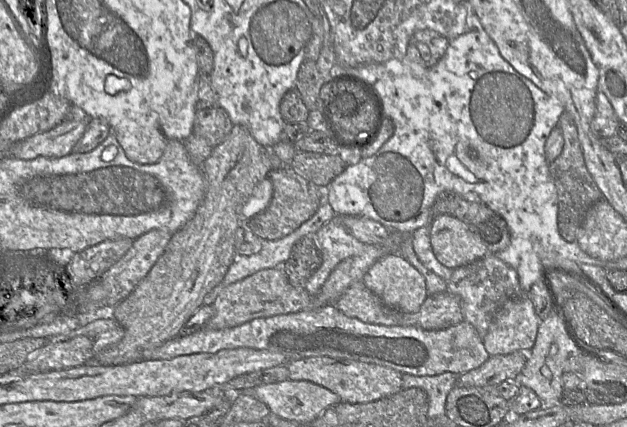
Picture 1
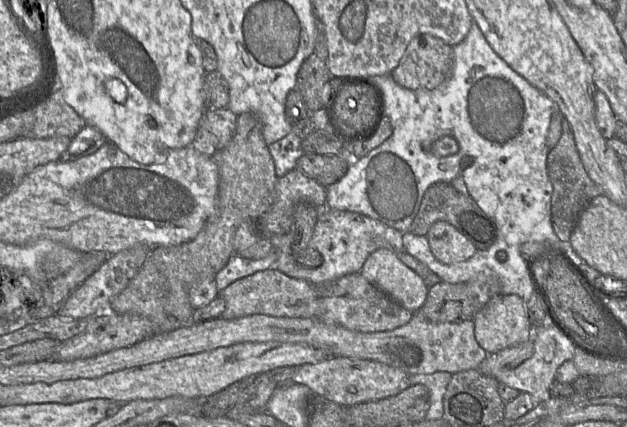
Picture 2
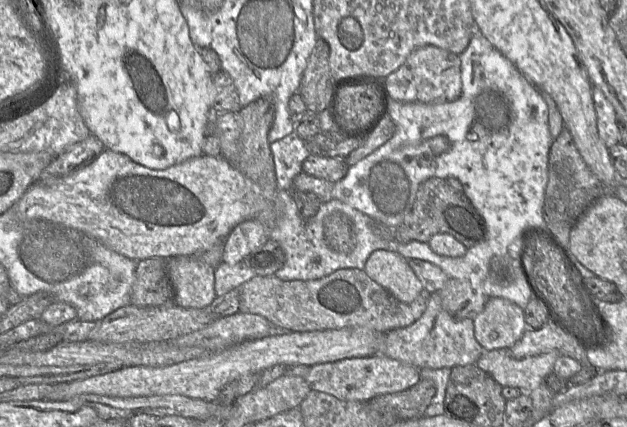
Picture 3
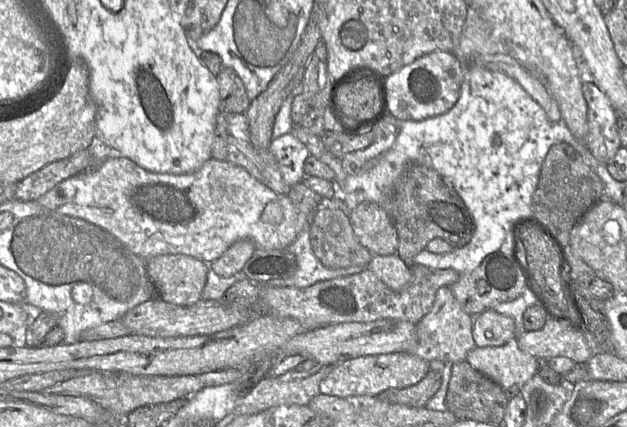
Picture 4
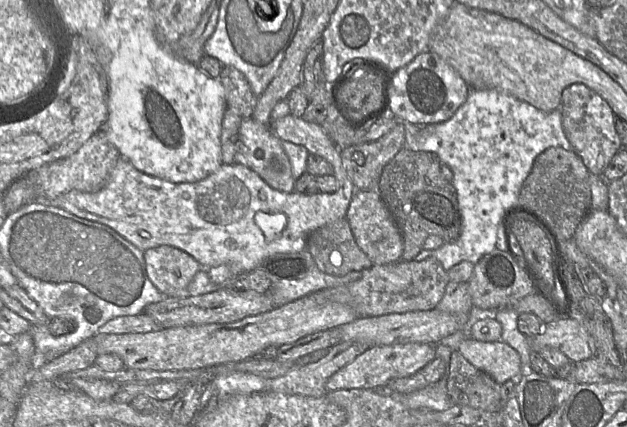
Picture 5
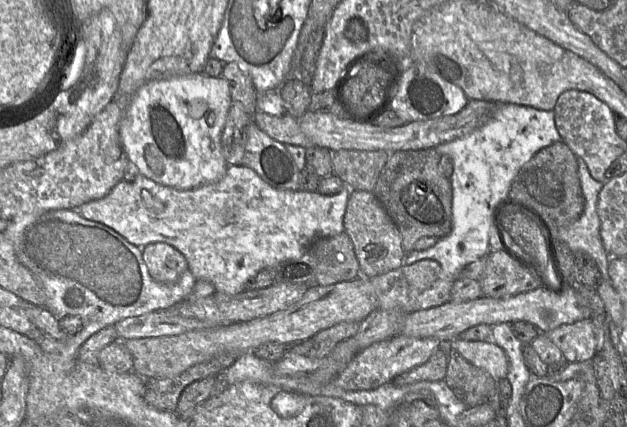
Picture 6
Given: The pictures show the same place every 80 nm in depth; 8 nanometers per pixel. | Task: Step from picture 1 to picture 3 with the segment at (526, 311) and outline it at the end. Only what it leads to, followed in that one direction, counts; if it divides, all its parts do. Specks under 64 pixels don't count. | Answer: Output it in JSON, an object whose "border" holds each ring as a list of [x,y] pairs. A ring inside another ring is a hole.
{"border":[[[490,297],[473,324],[475,339],[485,351],[509,349],[528,329],[524,310],[501,297]]]}

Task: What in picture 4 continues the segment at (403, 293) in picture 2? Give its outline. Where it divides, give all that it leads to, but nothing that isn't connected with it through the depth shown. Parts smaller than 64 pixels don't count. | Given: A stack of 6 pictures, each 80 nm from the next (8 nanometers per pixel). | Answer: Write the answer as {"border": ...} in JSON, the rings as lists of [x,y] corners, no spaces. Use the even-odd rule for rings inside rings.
{"border":[[[397,253],[374,255],[367,268],[393,291],[403,290],[412,279],[411,266],[407,265]]]}

